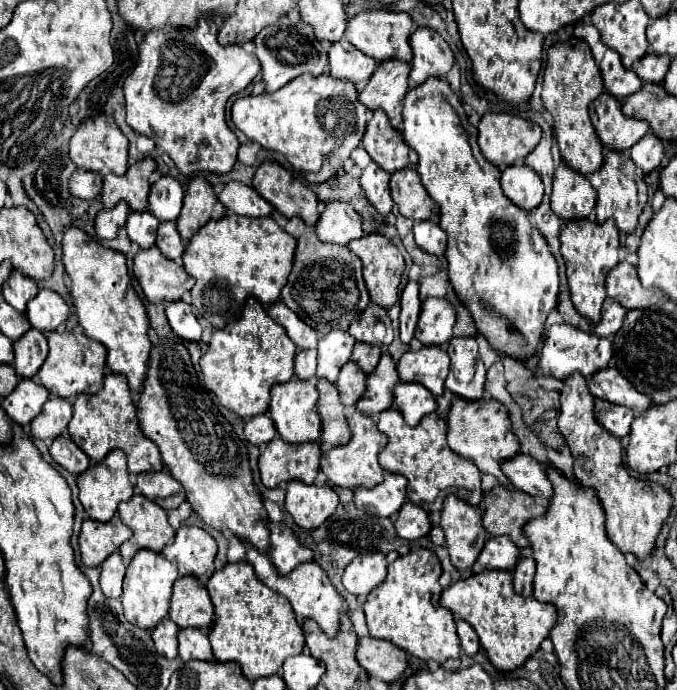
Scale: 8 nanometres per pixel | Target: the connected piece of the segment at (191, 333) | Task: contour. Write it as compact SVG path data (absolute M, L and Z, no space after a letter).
M184 300L170 302L170 304L166 304L166 316L168 316L170 328L176 336L180 336L182 340L188 340L188 342L200 342L202 326L198 324L198 318L192 312L190 304L186 304Z

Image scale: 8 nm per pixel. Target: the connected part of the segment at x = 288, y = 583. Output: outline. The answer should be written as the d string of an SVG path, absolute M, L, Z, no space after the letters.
M246 542L246 548L248 548L248 562L254 566L258 578L274 592L282 594L288 598L288 602L292 604L294 608L294 614L298 618L298 622L302 620L314 620L330 638L336 638L338 636L338 626L340 626L340 618L344 614L350 612L348 608L348 602L344 600L344 596L332 586L326 570L318 564L318 562L308 562L308 564L302 564L298 566L294 572L290 572L288 576L282 576L276 572L276 568L272 566L268 554L260 554L252 544Z

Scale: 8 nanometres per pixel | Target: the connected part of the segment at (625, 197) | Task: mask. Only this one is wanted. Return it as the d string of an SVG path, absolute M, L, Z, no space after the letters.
M608 150L604 156L604 164L600 170L588 176L590 184L598 190L598 202L596 202L596 222L604 222L608 218L616 220L616 226L620 232L632 232L638 224L638 216L644 206L638 204L636 200L636 182L634 178L626 172L626 156L618 150Z

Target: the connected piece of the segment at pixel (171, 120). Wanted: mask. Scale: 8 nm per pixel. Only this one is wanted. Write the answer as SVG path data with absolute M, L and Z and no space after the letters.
M200 18L190 30L150 30L140 44L140 62L124 80L126 122L142 136L154 140L160 152L166 152L182 174L218 172L226 174L236 164L238 138L226 124L226 102L230 96L244 90L260 72L260 62L242 46L220 46L216 40L216 24L210 18Z

